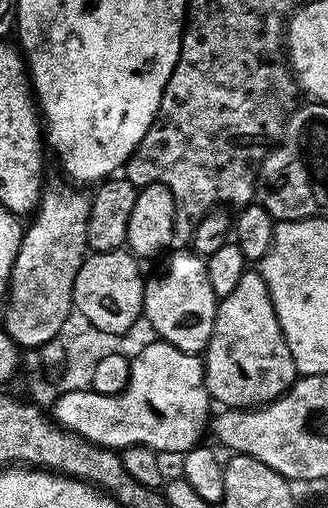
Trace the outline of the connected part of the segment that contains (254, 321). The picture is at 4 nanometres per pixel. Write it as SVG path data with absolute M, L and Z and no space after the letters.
M245 269L242 280L238 280L238 284L234 287L234 292L219 299L214 328L208 341L208 349L203 351L202 361L204 386L208 390L209 399L213 403L221 402L219 405L224 408L264 406L267 402L272 402L288 393L288 389L296 383L298 375L294 356L290 356L286 336L282 336L282 328L278 324L278 316L270 300L270 288L259 269Z

